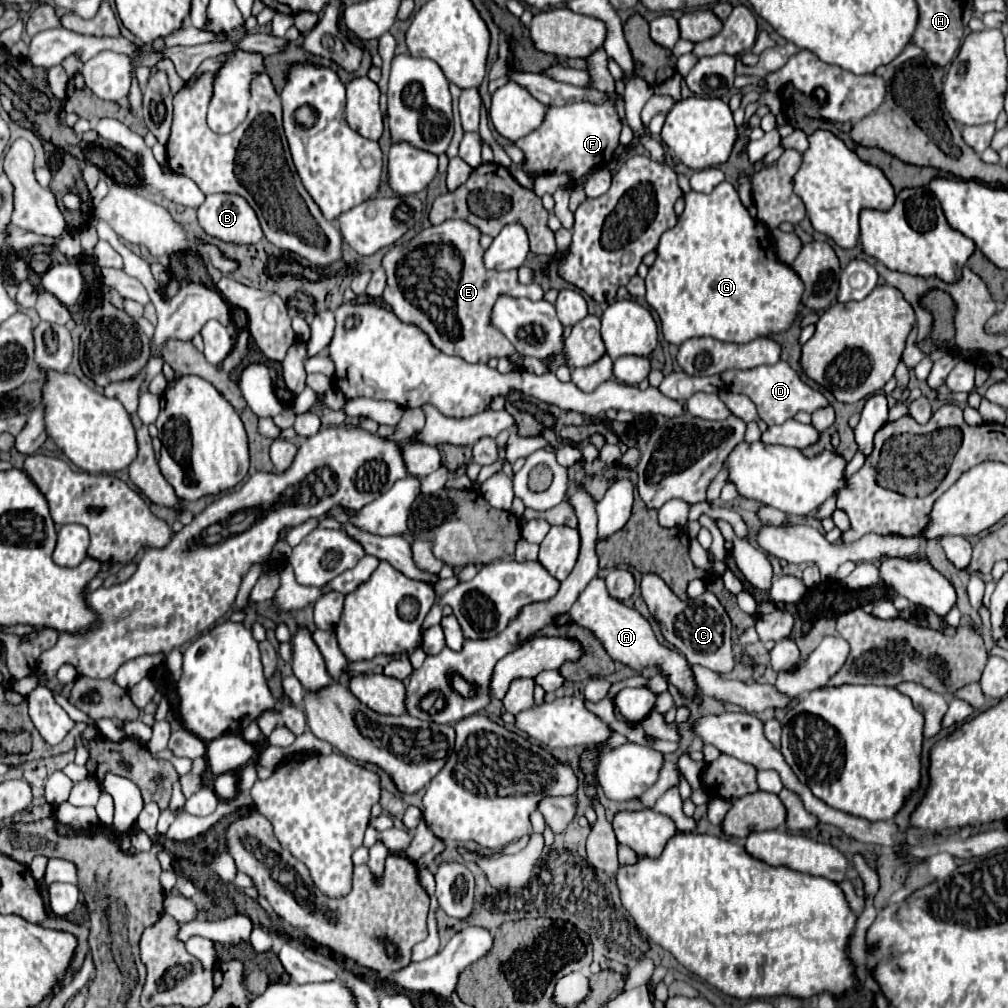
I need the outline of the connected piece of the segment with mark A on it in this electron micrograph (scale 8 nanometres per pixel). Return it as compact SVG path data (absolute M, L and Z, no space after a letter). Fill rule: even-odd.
M601 577L591 579L591 583L585 587L585 591L579 595L579 599L573 603L573 607L569 611L569 621L577 623L581 627L589 627L589 631L593 631L593 635L597 635L597 639L601 639L601 643L603 643L605 651L611 655L611 659L621 661L623 665L629 665L631 669L645 669L649 665L657 665L663 671L663 675L683 693L683 697L689 697L697 691L687 659L681 653L663 647L655 639L649 621L645 617L641 617L635 609L613 599L607 593L605 581Z

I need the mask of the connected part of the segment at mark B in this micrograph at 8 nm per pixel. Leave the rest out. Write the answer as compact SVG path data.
M207 195L197 217L203 231L215 239L235 245L255 245L263 239L255 211L239 195Z

